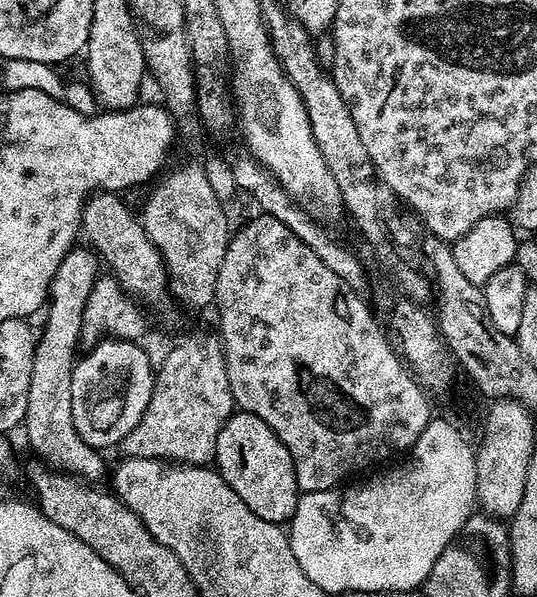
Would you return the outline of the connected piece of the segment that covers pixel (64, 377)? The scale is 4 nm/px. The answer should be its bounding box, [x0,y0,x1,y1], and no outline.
[23,245,107,484]

